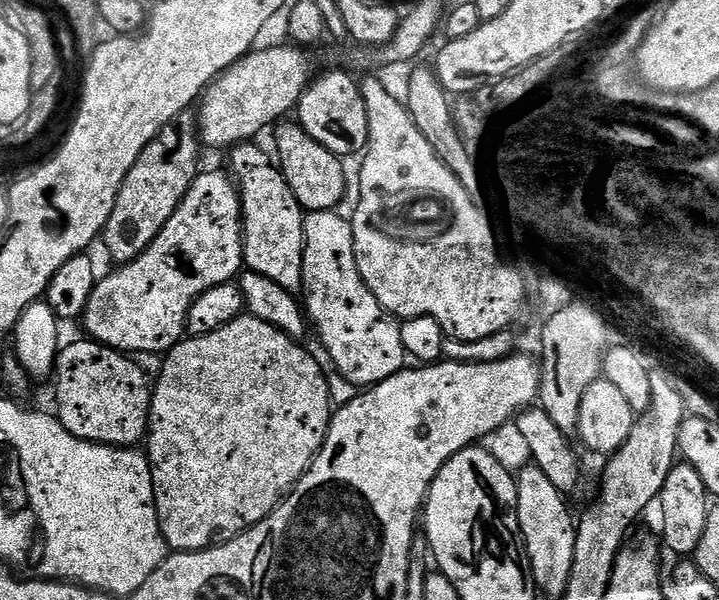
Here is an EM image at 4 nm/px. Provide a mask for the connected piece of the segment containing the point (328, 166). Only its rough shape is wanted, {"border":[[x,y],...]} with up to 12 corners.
{"border":[[281,123],[274,156],[305,213],[336,210],[341,157]]}

